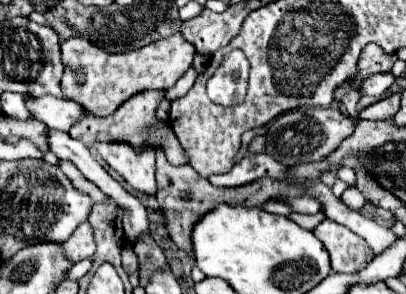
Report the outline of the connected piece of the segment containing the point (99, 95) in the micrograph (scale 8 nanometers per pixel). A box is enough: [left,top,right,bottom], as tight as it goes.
[62,33,196,117]

